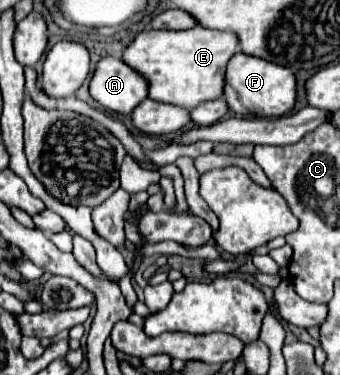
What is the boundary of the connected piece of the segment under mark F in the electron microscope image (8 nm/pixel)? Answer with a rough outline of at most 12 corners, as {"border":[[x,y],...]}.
{"border":[[237,52],[223,100],[237,116],[283,116],[291,68]]}

